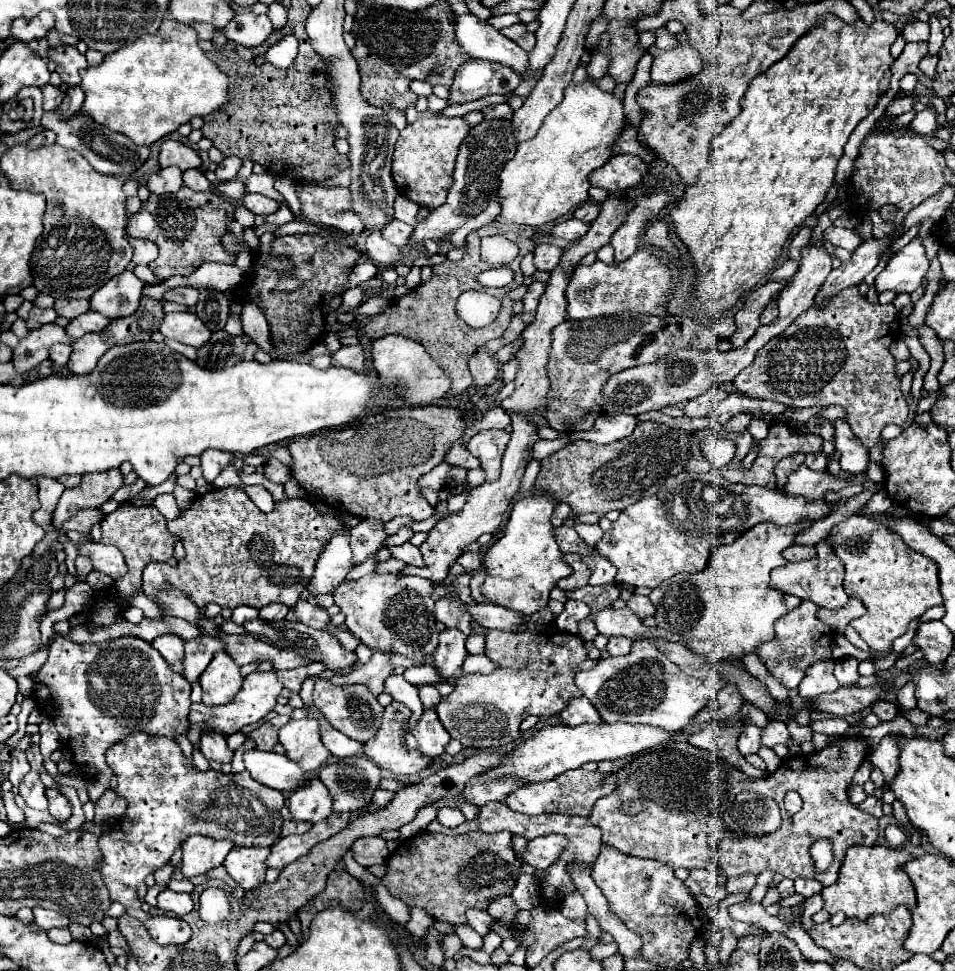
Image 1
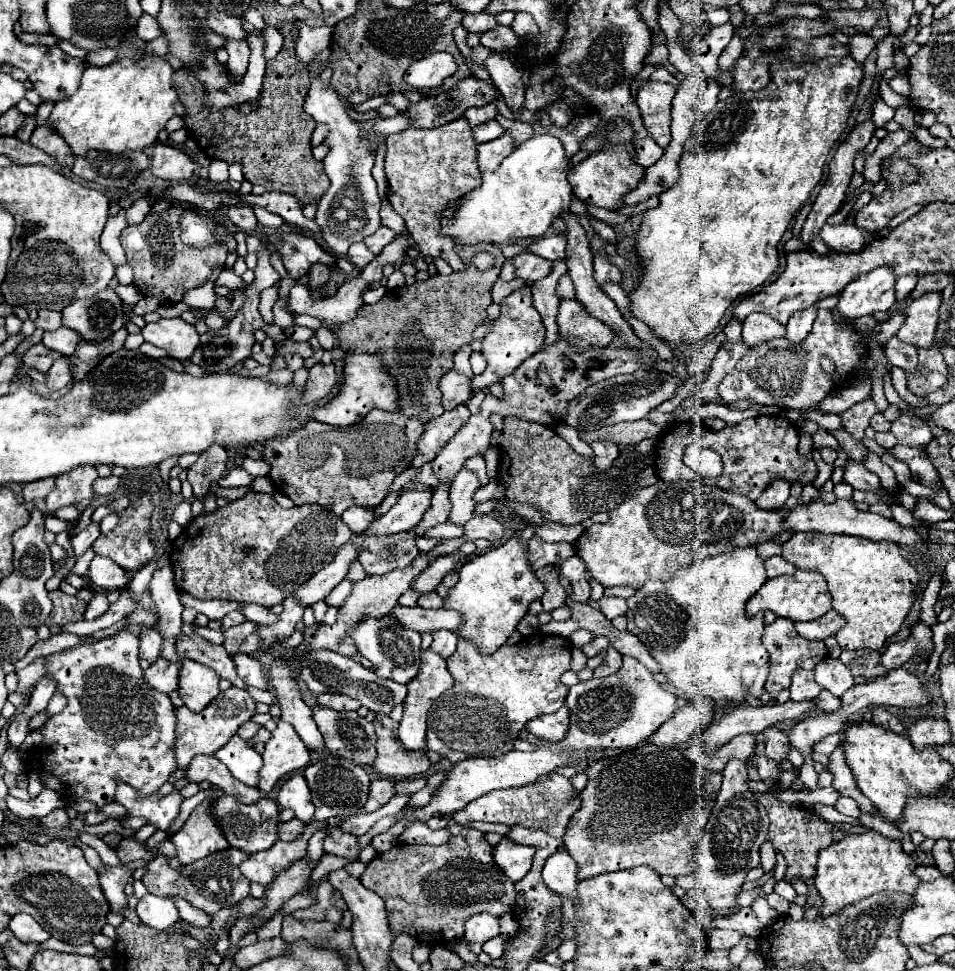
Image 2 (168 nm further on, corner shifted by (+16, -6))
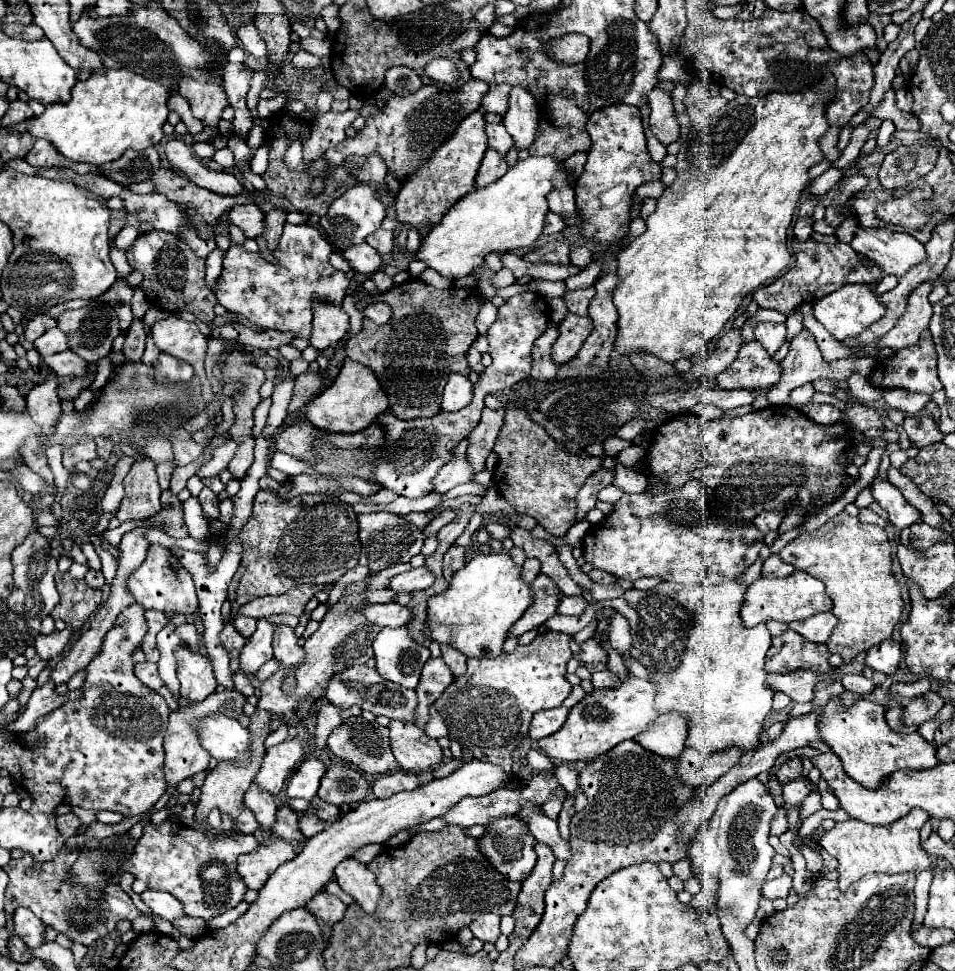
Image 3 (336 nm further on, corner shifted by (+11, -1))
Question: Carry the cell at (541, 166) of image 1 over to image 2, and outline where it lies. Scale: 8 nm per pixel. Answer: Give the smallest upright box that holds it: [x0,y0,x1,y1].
[442,133,572,243]

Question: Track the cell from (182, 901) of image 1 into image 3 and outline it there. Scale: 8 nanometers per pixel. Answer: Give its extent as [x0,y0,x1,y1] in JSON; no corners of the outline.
[141,890,183,920]

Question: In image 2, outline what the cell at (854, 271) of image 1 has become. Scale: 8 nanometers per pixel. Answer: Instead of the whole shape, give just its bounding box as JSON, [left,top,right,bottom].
[786,305,818,343]

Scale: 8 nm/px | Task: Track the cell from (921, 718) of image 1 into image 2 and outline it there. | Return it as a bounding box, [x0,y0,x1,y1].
[815,690,841,712]

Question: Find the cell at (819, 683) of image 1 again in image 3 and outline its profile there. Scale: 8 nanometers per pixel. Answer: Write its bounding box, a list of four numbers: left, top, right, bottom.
[767,670,831,702]

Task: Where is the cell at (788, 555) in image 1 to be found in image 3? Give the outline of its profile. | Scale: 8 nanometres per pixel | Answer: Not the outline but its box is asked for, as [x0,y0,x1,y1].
[761,554,795,578]

